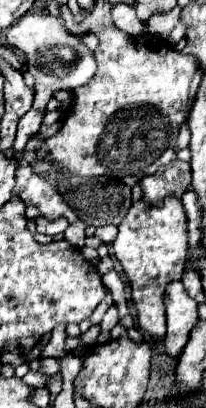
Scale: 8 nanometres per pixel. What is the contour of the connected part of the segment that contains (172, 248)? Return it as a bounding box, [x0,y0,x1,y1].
[113,197,187,339]

